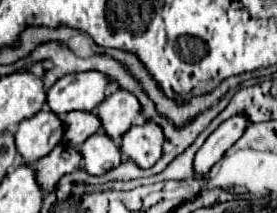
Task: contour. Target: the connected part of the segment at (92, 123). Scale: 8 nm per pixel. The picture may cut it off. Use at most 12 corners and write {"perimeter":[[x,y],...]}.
{"perimeter":[[72,111],[64,125],[64,147],[80,143],[100,131],[94,113]]}

